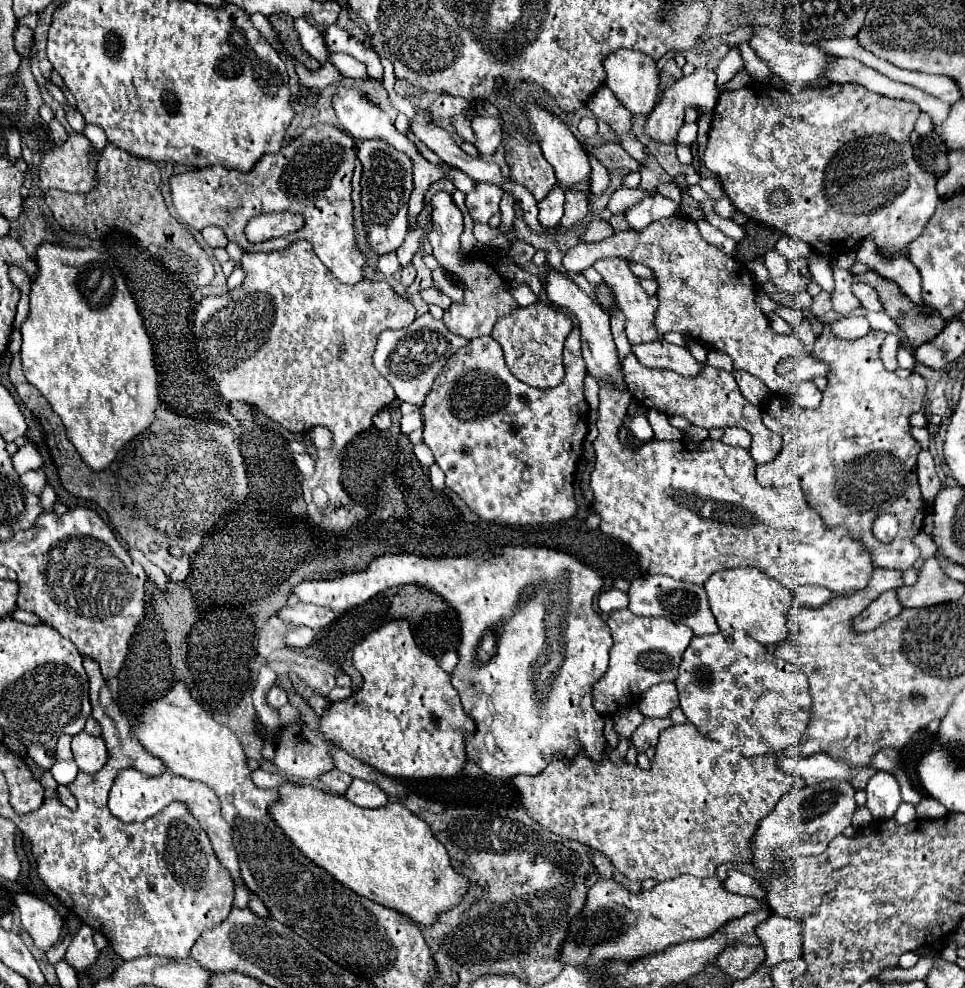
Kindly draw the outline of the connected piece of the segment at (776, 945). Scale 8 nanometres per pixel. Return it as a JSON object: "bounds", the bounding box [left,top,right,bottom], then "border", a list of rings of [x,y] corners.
{"bounds":[756,914,802,966],"border":[[[770,914],[756,926],[756,934],[766,948],[766,966],[802,956],[802,920]]]}

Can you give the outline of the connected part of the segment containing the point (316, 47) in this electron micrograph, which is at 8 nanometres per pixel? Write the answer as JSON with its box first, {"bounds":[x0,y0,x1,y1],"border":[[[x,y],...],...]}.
{"bounds":[294,18,326,52],"border":[[[297,18],[294,20],[294,25],[300,36],[300,44],[304,46],[306,52],[326,52],[324,40],[312,24],[308,24],[304,18]]]}

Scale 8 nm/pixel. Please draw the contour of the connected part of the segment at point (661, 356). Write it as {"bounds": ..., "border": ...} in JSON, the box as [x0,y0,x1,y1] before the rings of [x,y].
{"bounds":[632,340,702,376],"border":[[[666,340],[634,344],[632,354],[648,368],[668,368],[684,376],[696,376],[702,368],[702,364],[698,364],[686,348],[668,344]]]}

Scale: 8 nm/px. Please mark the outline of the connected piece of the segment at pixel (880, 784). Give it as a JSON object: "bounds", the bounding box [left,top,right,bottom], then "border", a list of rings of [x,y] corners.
{"bounds":[866,772,902,820],"border":[[[876,772],[866,786],[868,802],[874,820],[890,820],[894,818],[902,798],[900,798],[900,786],[896,778],[888,772]]]}

